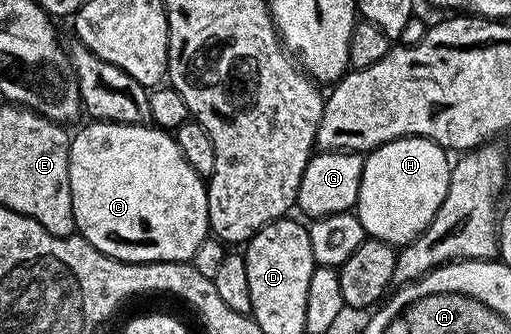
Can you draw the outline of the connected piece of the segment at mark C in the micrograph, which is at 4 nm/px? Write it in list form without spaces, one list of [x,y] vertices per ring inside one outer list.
[[[99,120],[96,122],[86,123],[86,128],[81,128],[76,133],[72,133],[69,142],[69,181],[71,182],[71,210],[75,214],[75,229],[81,237],[91,246],[95,246],[95,250],[99,250],[103,254],[107,254],[116,260],[122,260],[128,264],[150,264],[151,262],[175,262],[176,260],[192,261],[195,250],[199,250],[199,246],[210,235],[209,231],[209,211],[207,210],[207,194],[209,193],[206,181],[199,174],[195,174],[195,170],[191,170],[191,166],[187,162],[187,158],[183,158],[183,150],[179,150],[176,135],[170,134],[166,129],[148,124],[116,124],[110,120]]]

